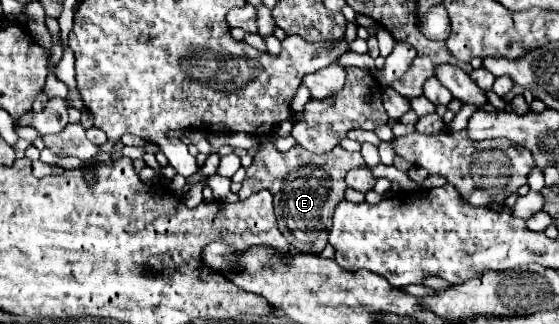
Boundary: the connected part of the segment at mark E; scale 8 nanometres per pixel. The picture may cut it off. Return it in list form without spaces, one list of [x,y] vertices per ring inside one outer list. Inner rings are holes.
[[[265,142],[247,168],[239,198],[245,200],[249,194],[267,188],[275,198],[275,216],[287,242],[301,254],[319,254],[327,246],[333,210],[345,198],[345,174],[361,166],[365,166],[361,154],[345,152],[341,146],[325,154],[313,154],[299,146],[289,152],[279,152],[271,142]]]

